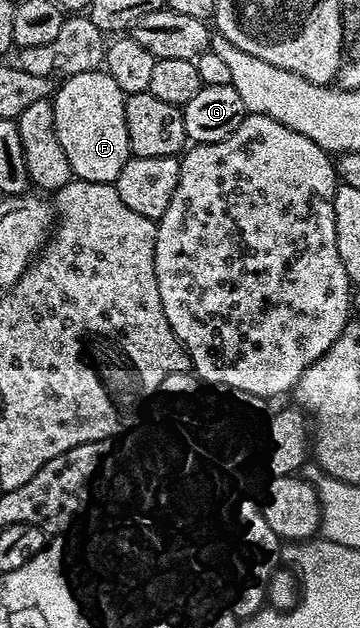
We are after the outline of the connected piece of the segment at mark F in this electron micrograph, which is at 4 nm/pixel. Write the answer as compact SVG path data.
M105 68L80 71L80 75L65 78L52 94L56 115L56 139L64 147L68 167L79 181L117 182L124 163L132 156L128 143L128 123L124 119L127 94Z

